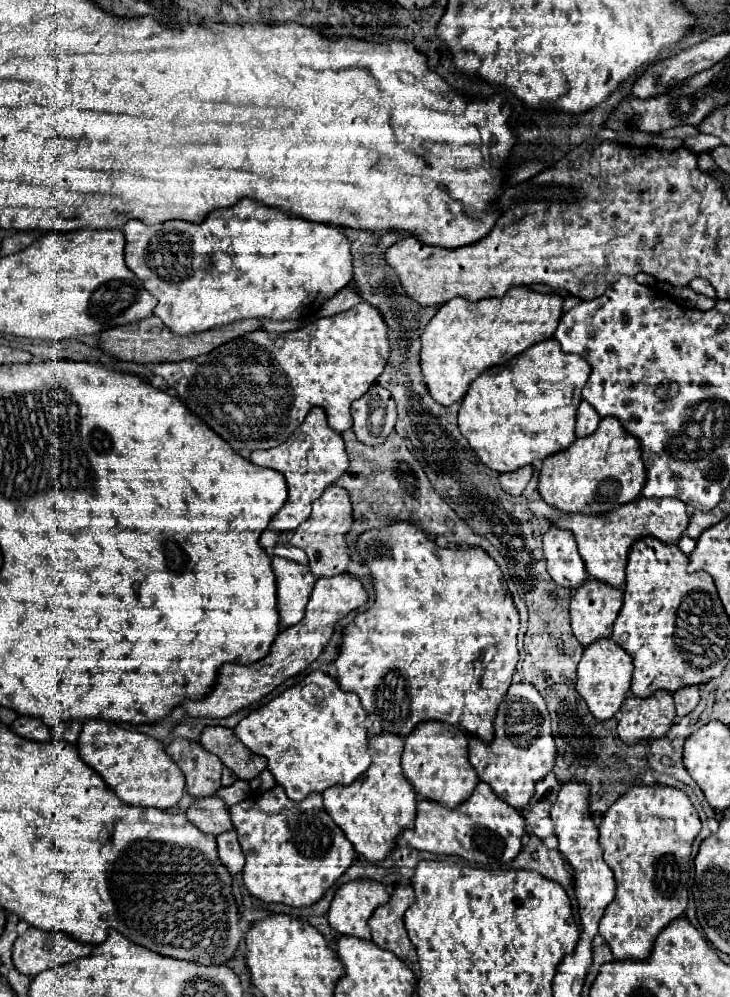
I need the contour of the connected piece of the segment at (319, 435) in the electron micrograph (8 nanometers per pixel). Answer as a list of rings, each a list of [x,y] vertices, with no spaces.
[[[312,407],[310,413],[306,415],[304,423],[296,431],[296,435],[292,435],[286,443],[272,447],[272,449],[264,449],[264,451],[254,451],[250,455],[250,461],[252,463],[262,461],[264,467],[276,469],[286,477],[288,499],[268,525],[270,529],[278,529],[278,531],[292,531],[300,523],[304,523],[310,515],[312,501],[318,499],[322,495],[322,491],[328,485],[332,485],[348,469],[348,455],[344,451],[344,441],[342,441],[340,433],[336,433],[328,427],[326,413],[322,407]]]

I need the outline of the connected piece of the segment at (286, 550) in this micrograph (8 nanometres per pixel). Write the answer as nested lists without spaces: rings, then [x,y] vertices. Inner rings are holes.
[[[276,547],[276,549],[274,549],[274,555],[284,557],[284,559],[290,559],[290,561],[296,561],[296,563],[308,565],[308,557],[304,555],[304,551],[294,549],[294,547]]]

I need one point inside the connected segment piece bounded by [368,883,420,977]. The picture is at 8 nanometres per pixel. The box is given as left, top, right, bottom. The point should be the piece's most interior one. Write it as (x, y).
(388, 931)

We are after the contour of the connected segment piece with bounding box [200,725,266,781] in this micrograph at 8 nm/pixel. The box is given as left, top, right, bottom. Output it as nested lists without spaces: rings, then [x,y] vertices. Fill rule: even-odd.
[[[206,727],[200,735],[200,743],[210,753],[214,753],[228,769],[232,769],[238,779],[250,781],[266,767],[266,759],[246,749],[228,727]]]

